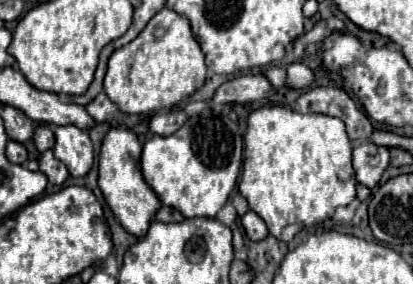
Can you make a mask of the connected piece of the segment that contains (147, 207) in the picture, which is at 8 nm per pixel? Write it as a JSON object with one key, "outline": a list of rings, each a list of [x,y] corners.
{"outline":[[[110,129],[102,141],[100,159],[98,159],[98,185],[104,193],[106,203],[120,221],[120,225],[134,237],[144,237],[156,211],[160,209],[160,199],[152,187],[144,181],[140,171],[140,153],[142,145],[130,129]]]}

